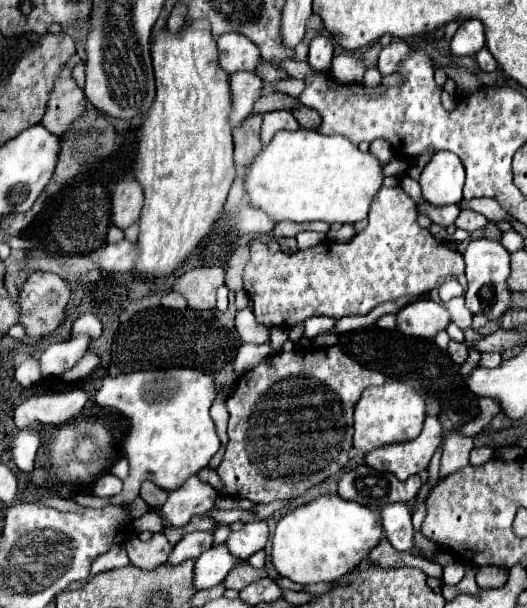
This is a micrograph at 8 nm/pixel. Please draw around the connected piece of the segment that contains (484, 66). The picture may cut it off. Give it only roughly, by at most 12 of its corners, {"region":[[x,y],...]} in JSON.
{"region":[[487,48],[477,52],[477,66],[483,72],[497,68],[495,58]]}

